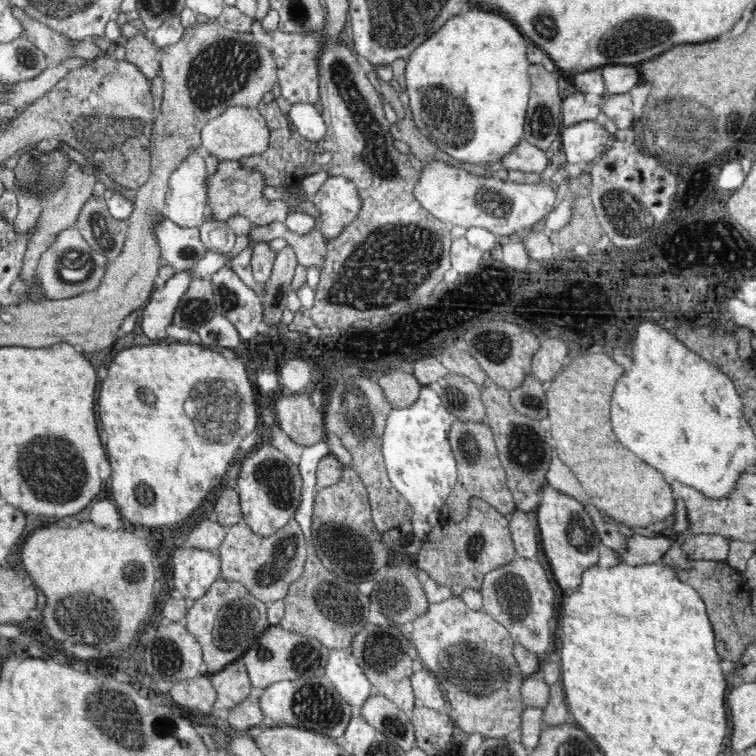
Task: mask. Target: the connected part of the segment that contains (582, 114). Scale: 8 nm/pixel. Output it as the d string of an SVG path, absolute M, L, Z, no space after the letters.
M579 91L564 98L561 104L562 124L565 127L573 126L578 122L603 120L599 104L596 101L588 101L588 98Z

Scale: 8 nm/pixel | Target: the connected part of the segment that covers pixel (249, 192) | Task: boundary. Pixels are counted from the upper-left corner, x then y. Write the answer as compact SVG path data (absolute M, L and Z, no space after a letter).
M222 161L218 171L206 178L206 206L216 220L226 222L232 215L240 215L246 217L252 226L269 225L273 221L285 223L291 210L304 211L313 219L319 217L319 210L310 198L304 200L291 194L288 199L269 200L262 194L263 188L261 172L242 168L236 161Z

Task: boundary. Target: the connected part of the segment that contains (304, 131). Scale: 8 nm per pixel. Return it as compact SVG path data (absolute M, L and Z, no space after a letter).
M293 104L290 108L291 121L297 132L308 141L319 141L326 135L326 123L319 112L312 104Z

